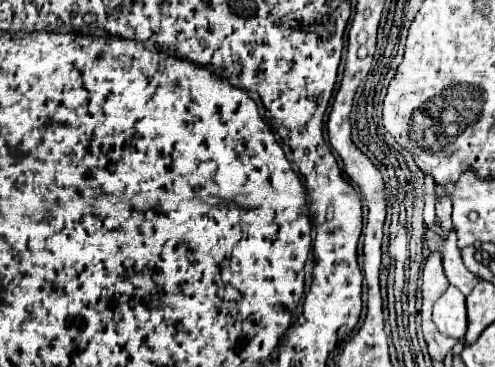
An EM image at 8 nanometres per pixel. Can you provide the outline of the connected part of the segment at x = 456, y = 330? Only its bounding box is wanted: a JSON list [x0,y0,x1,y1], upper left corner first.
[434,285,468,339]

